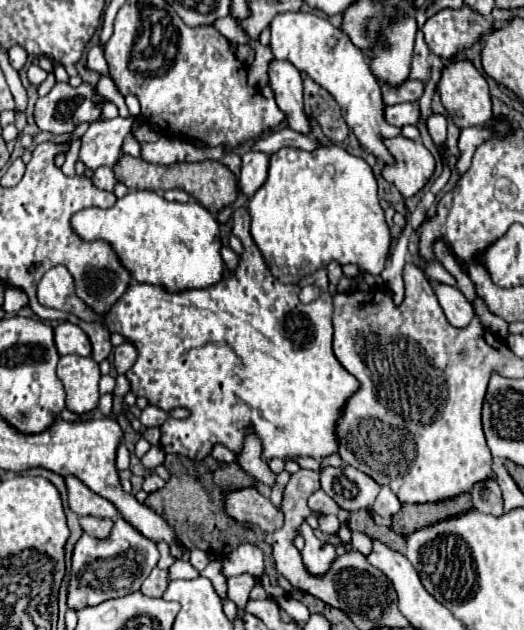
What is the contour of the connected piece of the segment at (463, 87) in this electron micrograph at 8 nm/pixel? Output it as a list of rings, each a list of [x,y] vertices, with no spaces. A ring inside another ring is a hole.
[[[461,59],[455,61],[451,65],[447,65],[443,69],[441,75],[441,83],[439,83],[439,95],[441,95],[441,103],[447,109],[451,121],[459,127],[473,127],[473,125],[481,125],[485,121],[493,119],[493,109],[491,109],[491,93],[489,93],[489,85],[483,77],[483,73],[479,73],[469,61]]]

